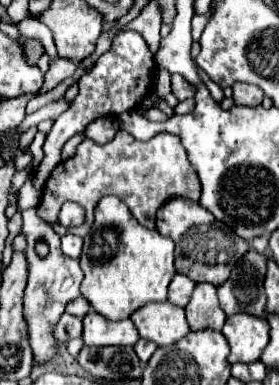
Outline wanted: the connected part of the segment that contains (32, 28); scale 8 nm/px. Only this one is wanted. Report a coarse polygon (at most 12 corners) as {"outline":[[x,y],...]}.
{"outline":[[37,18],[16,26],[21,38],[40,40],[51,61],[58,58],[52,32]]}

